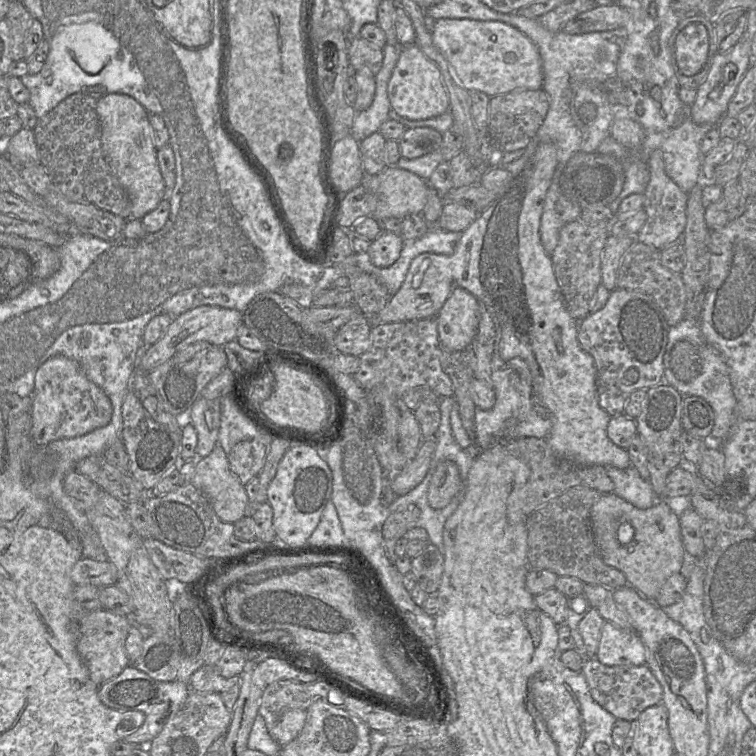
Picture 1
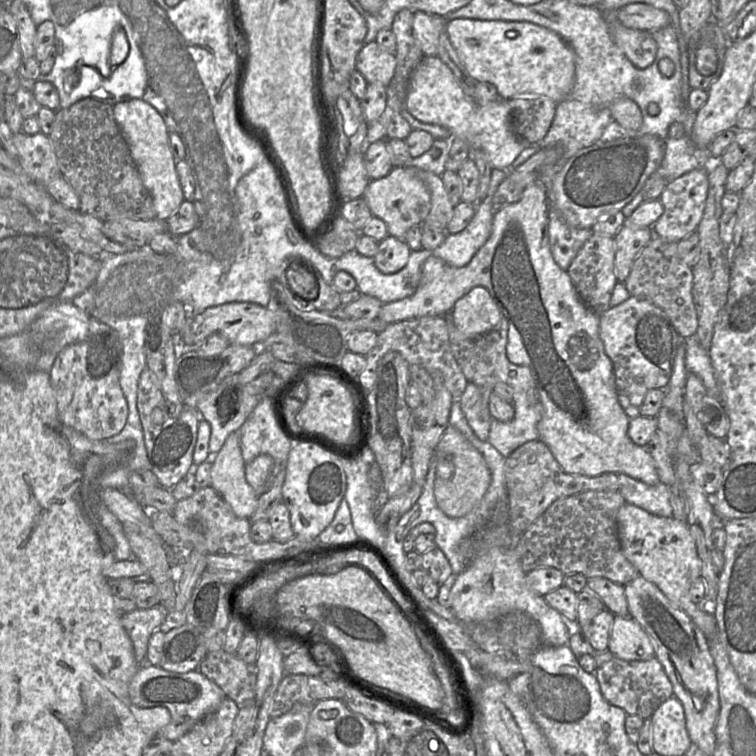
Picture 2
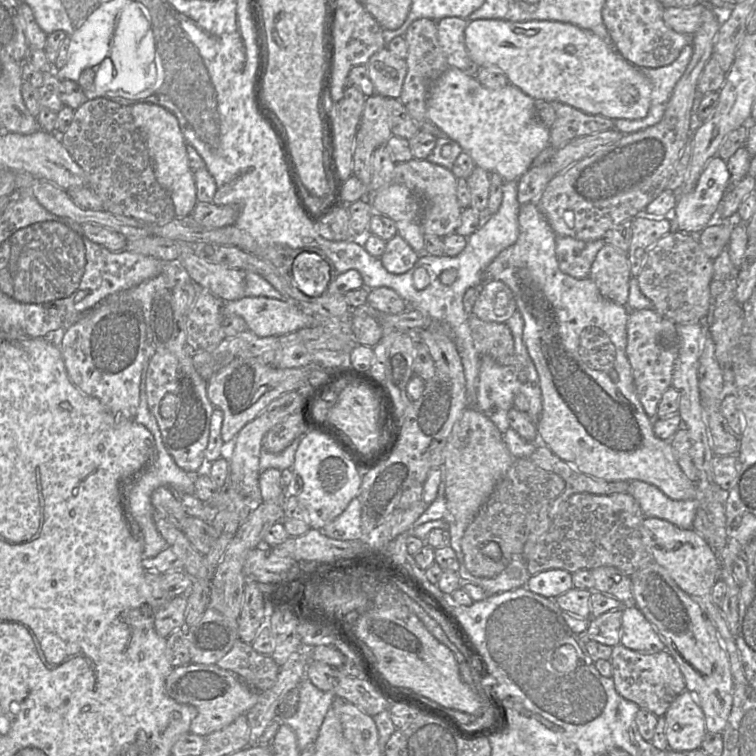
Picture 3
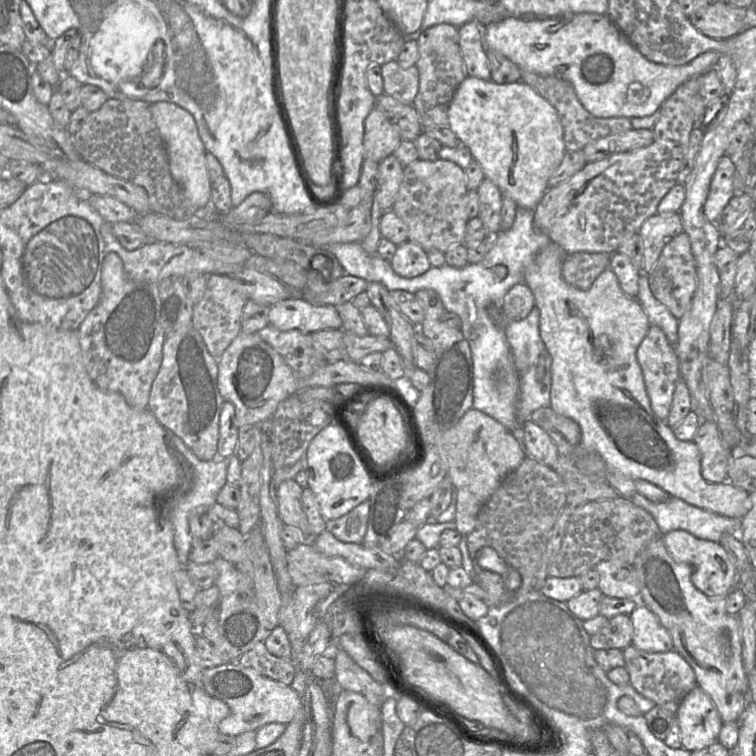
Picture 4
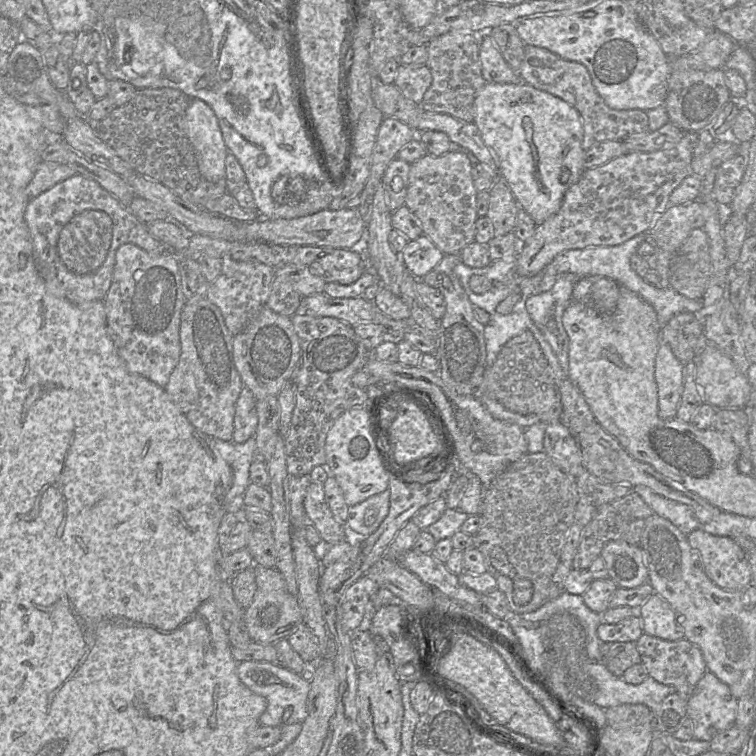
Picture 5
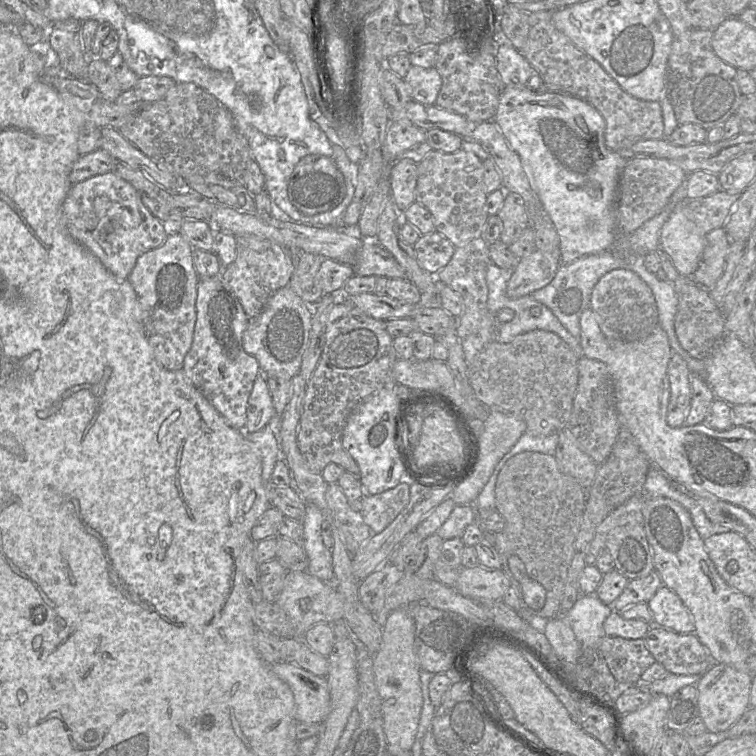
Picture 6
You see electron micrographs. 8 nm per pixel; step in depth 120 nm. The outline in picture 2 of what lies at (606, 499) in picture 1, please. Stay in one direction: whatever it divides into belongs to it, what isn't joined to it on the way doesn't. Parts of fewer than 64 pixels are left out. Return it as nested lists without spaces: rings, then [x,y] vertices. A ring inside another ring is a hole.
[[[625,503],[617,513],[617,528],[623,554],[639,575],[655,584],[675,606],[683,609],[708,639],[717,636],[714,614],[704,610],[704,598],[703,603],[690,600],[689,589],[701,577],[702,562],[688,524],[674,517],[657,516]]]

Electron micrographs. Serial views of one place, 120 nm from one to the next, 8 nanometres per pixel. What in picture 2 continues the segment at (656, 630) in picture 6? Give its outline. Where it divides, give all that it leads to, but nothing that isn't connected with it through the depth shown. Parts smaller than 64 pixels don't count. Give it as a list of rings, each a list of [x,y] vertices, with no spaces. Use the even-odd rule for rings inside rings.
[[[609,650],[593,656],[596,662],[593,674],[599,682],[603,697],[611,705],[623,709],[627,715],[650,719],[654,711],[674,695],[672,683],[656,657],[647,661],[626,661],[616,657]]]

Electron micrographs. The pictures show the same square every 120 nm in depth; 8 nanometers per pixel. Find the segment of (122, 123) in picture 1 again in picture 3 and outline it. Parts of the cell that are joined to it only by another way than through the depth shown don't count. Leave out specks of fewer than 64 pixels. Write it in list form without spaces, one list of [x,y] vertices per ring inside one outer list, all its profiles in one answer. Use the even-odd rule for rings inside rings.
[[[135,102],[130,106],[133,121],[144,138],[155,177],[170,194],[176,218],[189,216],[198,201],[193,170],[189,166],[187,157],[187,143],[178,119],[169,110],[156,104]]]

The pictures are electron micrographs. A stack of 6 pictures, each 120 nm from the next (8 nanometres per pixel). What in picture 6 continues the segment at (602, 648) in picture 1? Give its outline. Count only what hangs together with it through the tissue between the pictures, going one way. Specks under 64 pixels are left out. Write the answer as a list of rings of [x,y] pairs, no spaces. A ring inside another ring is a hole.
[[[662,586],[647,604],[655,625],[678,633],[694,632],[693,615],[671,589]]]

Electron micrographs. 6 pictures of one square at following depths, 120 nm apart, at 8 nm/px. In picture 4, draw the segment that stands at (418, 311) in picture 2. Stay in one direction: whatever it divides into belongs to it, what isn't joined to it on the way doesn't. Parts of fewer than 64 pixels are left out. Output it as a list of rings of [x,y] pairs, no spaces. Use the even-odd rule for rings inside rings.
[[[549,241],[535,255],[523,282],[534,294],[535,306],[540,311],[540,336],[552,360],[550,407],[579,424],[582,435],[580,447],[602,458],[607,467],[605,481],[619,495],[631,499],[636,492],[634,482],[646,480],[689,504],[730,518],[744,517],[752,507],[750,493],[728,481],[712,483],[705,480],[701,474],[701,454],[695,442],[676,438],[666,419],[659,418],[652,410],[637,360],[637,349],[651,325],[640,302],[621,289],[616,274],[610,268],[602,271],[588,290],[568,284],[562,276],[565,254],[559,244]]]

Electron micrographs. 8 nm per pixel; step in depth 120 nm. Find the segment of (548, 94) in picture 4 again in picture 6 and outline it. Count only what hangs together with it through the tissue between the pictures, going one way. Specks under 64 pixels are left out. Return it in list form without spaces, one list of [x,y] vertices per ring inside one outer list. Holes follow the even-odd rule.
[[[539,11],[529,16],[529,33],[521,54],[541,76],[545,89],[567,94],[593,106],[605,121],[605,144],[618,151],[643,140],[665,139],[659,102],[637,99],[625,92],[602,66],[576,47],[552,23],[553,11]]]

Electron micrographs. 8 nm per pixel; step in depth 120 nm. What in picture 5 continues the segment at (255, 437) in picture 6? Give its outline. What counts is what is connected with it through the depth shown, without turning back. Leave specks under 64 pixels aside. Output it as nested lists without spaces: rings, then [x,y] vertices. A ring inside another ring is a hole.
[[[254,436],[243,443],[217,440],[216,448],[231,466],[234,475],[233,484],[224,496],[224,506],[235,505],[234,500],[239,499],[252,484],[249,470],[253,461],[257,459],[256,440]]]

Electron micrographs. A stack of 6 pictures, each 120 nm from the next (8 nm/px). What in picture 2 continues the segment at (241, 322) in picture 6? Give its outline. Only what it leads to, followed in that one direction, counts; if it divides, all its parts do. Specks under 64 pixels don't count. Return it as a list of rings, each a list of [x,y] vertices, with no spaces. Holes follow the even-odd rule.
[[[143,369],[137,387],[137,408],[143,426],[143,452],[149,463],[149,470],[157,477],[161,487],[173,488],[192,468],[193,452],[197,440],[200,413],[196,407],[183,406],[176,418],[167,416],[158,403],[163,400],[159,380],[154,373]]]

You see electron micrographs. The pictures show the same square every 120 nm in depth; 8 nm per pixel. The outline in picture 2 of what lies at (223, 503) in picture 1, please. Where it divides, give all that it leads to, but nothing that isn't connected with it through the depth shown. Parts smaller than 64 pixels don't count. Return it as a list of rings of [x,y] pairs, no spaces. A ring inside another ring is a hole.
[[[239,431],[229,435],[210,464],[210,486],[237,517],[250,519],[257,507],[258,494],[245,478],[247,461],[242,454]]]

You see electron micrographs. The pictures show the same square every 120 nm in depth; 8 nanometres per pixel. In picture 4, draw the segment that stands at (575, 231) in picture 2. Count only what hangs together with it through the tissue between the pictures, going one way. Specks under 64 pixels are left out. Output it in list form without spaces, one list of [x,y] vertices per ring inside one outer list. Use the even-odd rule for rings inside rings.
[[[566,252],[562,263],[563,279],[570,285],[588,290],[608,265],[607,252]]]

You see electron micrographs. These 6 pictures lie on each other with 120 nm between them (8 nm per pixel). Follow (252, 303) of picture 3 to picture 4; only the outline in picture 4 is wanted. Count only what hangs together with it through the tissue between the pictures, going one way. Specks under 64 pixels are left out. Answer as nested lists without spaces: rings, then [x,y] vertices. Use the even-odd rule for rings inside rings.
[[[300,296],[270,305],[268,322],[282,331],[297,329],[304,333],[342,327],[336,305],[315,305]]]

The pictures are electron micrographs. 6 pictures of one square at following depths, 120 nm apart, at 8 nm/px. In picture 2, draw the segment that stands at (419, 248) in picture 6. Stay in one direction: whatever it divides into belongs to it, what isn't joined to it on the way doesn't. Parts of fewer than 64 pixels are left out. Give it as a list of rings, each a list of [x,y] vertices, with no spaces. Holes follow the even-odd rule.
[[[388,235],[379,242],[378,252],[373,259],[380,272],[393,274],[407,264],[411,252],[404,240]]]

